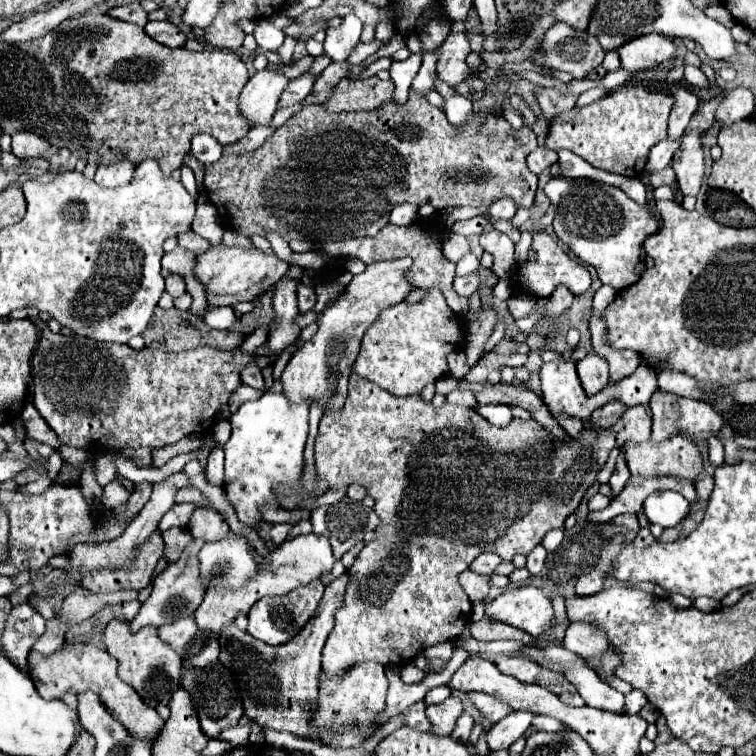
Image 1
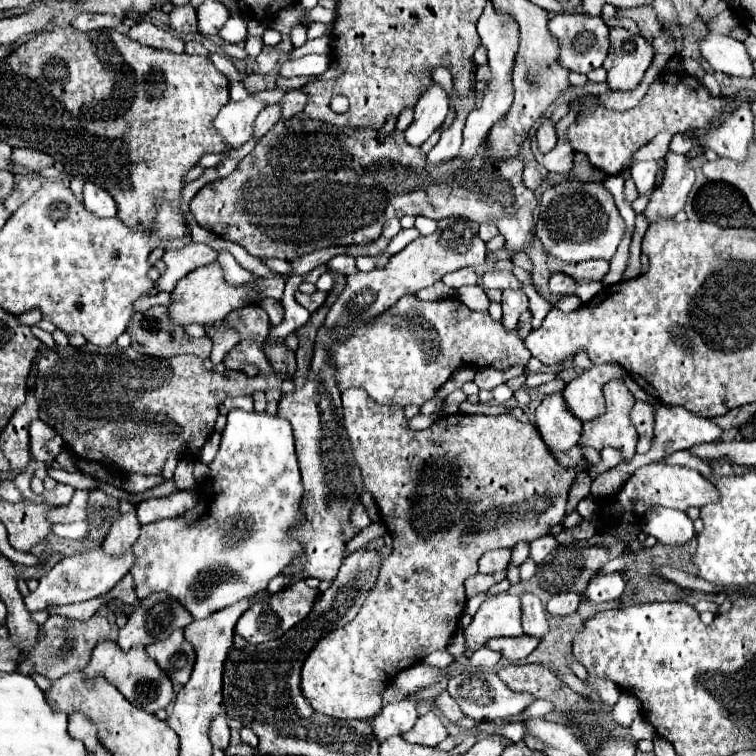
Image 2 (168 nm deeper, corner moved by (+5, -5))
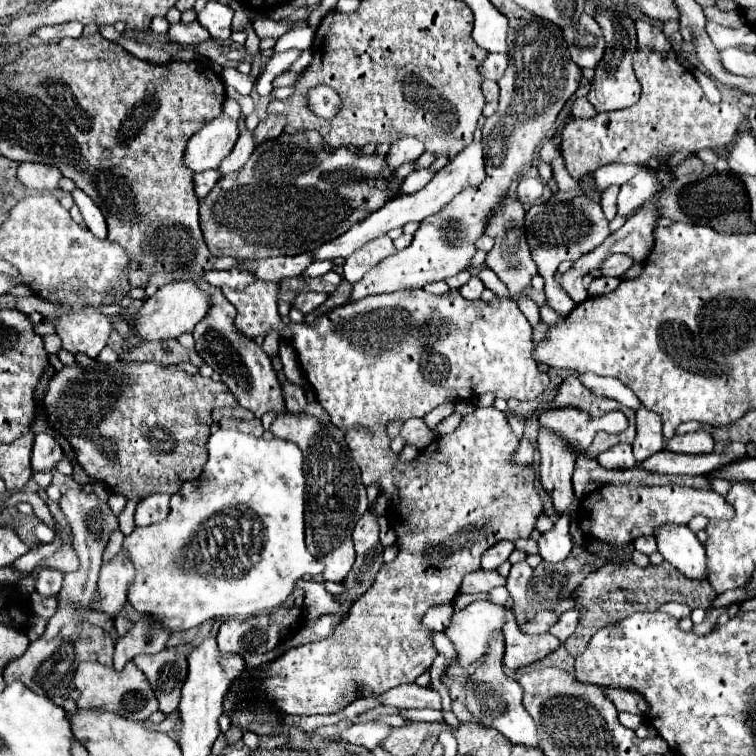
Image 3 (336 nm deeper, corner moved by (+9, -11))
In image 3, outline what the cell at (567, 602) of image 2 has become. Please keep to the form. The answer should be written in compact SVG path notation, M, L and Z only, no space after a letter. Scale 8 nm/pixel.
M540 611L536 613L534 619L526 623L526 627L520 627L520 631L526 635L540 635L540 633L546 633L556 621L558 617L554 615L554 611Z

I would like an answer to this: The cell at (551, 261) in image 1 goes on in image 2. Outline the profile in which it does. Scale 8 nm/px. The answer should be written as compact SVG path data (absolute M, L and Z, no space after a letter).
M592 259L592 261L582 261L582 263L562 263L554 271L550 271L546 277L552 273L564 273L572 277L574 281L602 281L602 277L608 273L608 261L604 259Z

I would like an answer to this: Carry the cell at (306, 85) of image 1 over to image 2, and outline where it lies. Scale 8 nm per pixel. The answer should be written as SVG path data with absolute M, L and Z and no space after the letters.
M274 103L274 105L268 105L256 119L254 123L254 137L262 137L268 133L268 129L278 121L282 119L282 105L280 103Z

